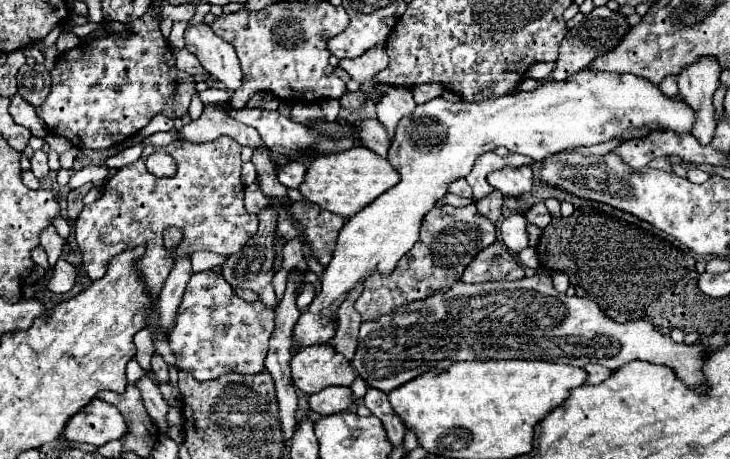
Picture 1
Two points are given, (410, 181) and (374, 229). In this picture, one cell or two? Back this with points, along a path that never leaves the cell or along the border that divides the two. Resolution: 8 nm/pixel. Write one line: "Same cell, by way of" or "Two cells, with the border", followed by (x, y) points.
Same cell, by way of (391, 207)

